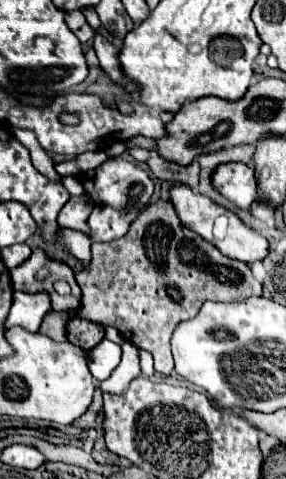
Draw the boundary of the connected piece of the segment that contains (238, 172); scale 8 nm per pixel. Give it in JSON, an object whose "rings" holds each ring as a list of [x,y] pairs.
{"rings":[[[225,163],[217,167],[213,187],[239,209],[249,209],[259,199],[255,171],[245,163]]]}

